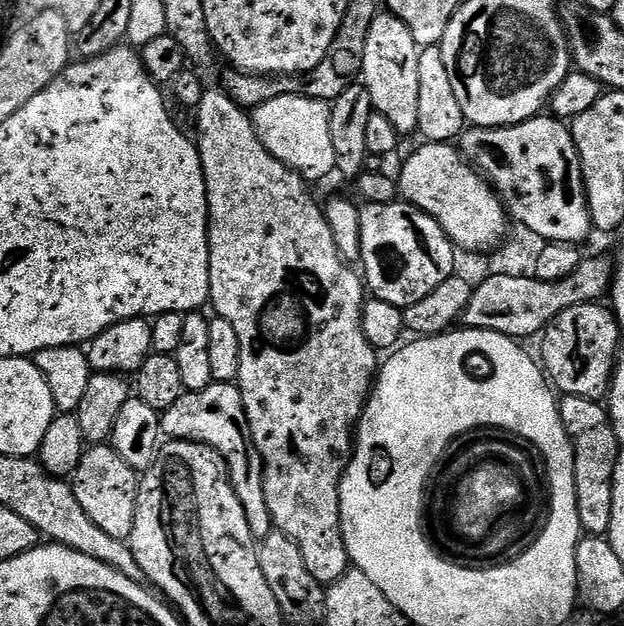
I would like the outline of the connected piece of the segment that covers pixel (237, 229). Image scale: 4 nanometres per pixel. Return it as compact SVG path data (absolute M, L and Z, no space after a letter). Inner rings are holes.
M223 88L205 89L202 100L194 107L196 114L196 134L198 149L202 160L202 172L206 180L206 196L208 197L208 255L210 256L210 306L215 317L230 320L234 324L234 332L238 332L238 344L242 344L242 364L238 385L242 404L246 408L246 416L250 424L252 439L264 464L264 495L266 508L272 517L272 525L279 533L290 536L298 544L302 552L302 560L306 560L306 568L310 568L310 576L321 584L331 584L339 580L350 569L348 549L344 543L344 533L340 527L340 479L344 477L348 462L352 459L354 449L354 431L364 414L365 406L369 405L372 387L378 377L378 352L366 340L366 332L362 332L362 312L366 301L366 286L361 275L356 274L351 265L345 262L338 252L338 244L334 244L334 232L328 227L327 213L312 199L309 183L301 178L296 171L282 164L262 144L258 132L252 123L249 111L242 109Z

